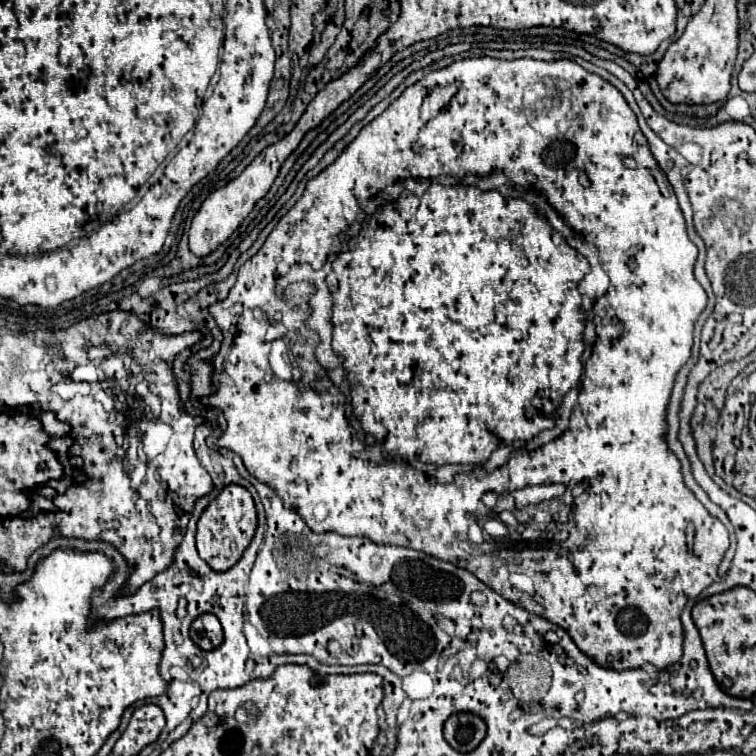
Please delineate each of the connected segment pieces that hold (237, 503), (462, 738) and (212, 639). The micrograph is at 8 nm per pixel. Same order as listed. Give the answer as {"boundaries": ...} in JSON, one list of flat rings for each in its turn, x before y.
{"boundaries":[[[228,484,204,510,204,514,198,520,198,532,196,532,196,544,198,554,204,562,208,562,214,570,224,572,232,568,244,550,250,546,254,532,256,532,256,506,250,496,250,492,240,484]],[[470,712,452,714,444,724,444,738,454,750,462,754,476,750,478,744,484,740,484,736,486,736,486,722]],[[200,614,190,626,192,642,202,650,214,650,222,644,222,626,214,614]]]}

